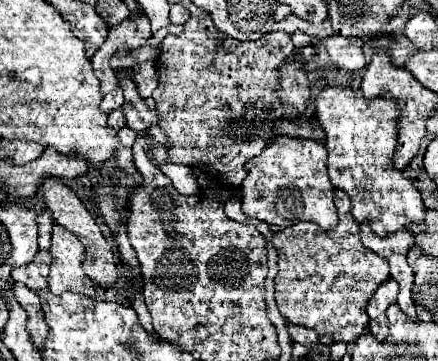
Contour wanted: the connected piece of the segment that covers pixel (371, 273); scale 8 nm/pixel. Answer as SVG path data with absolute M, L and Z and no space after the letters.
M335 190L335 204L339 210L339 226L333 230L321 230L313 222L297 222L283 228L271 242L279 250L279 272L275 278L275 300L279 312L293 324L315 330L319 336L329 334L333 342L353 344L367 332L367 298L389 278L389 264L375 252L367 250L359 238L359 226L351 218L351 202L343 190Z

